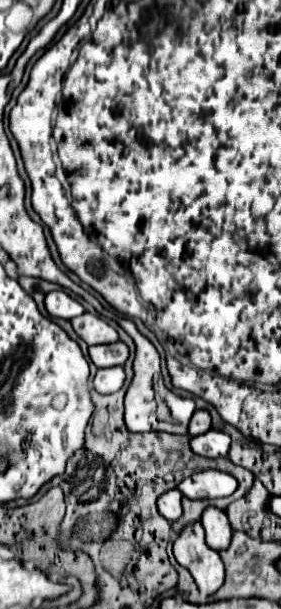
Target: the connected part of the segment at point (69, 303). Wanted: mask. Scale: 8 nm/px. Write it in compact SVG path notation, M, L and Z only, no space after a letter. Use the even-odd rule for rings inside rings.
M65 291L47 293L45 309L51 317L59 317L59 319L73 319L85 311L83 305L79 301L75 301L73 297L69 297Z

